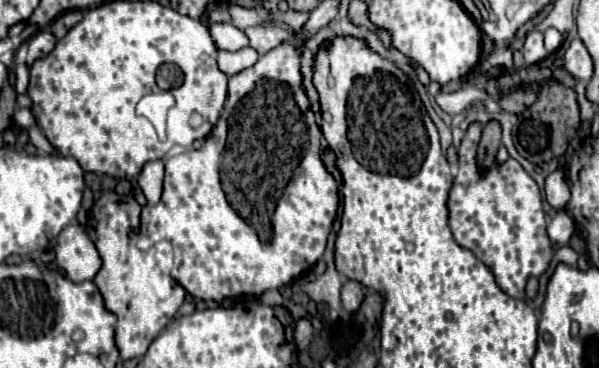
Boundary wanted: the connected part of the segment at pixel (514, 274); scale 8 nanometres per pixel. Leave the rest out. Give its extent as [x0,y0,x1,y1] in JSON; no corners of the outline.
[449,124,553,300]

